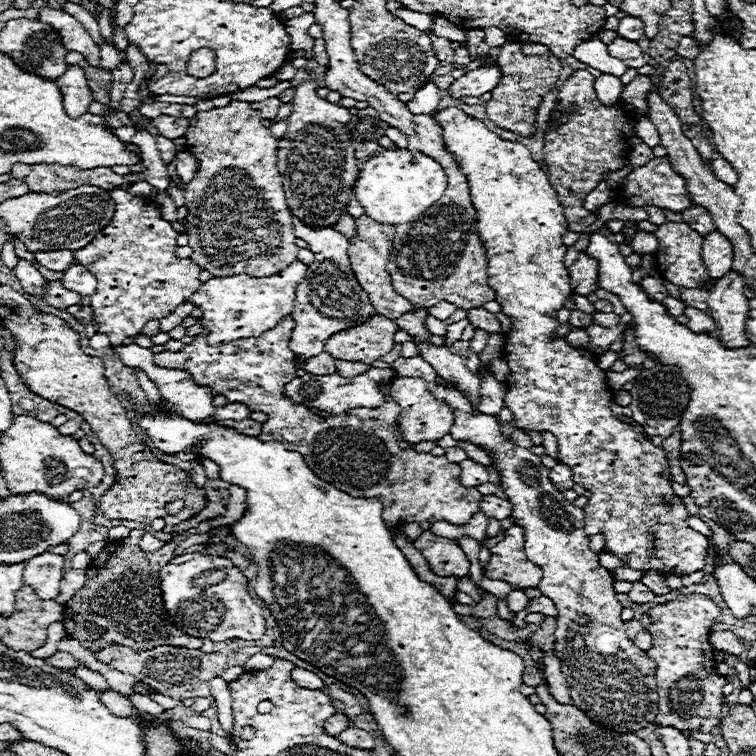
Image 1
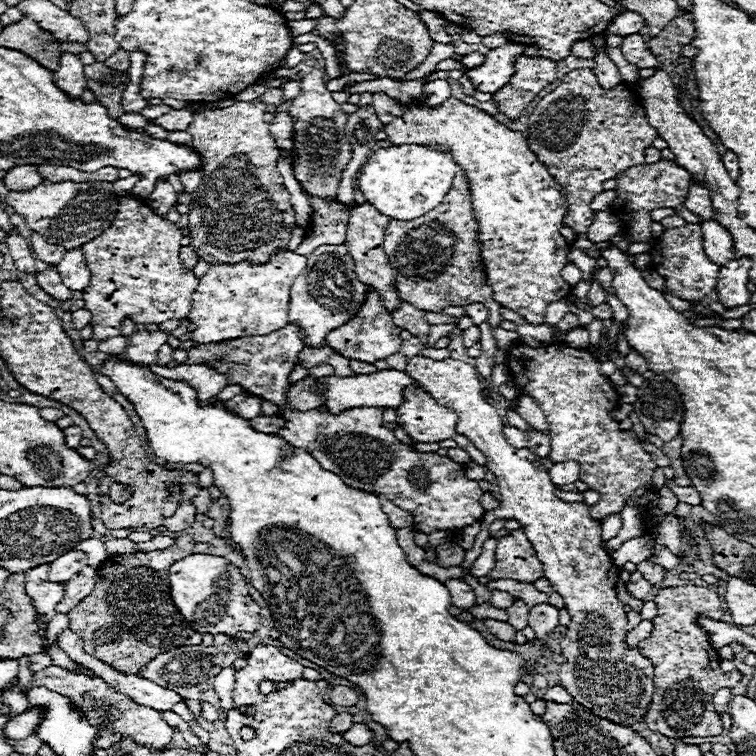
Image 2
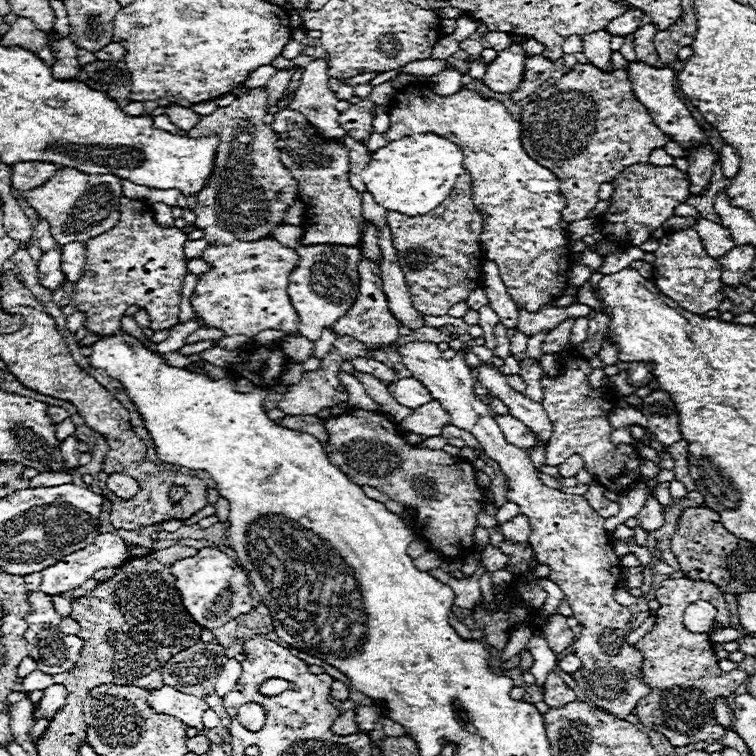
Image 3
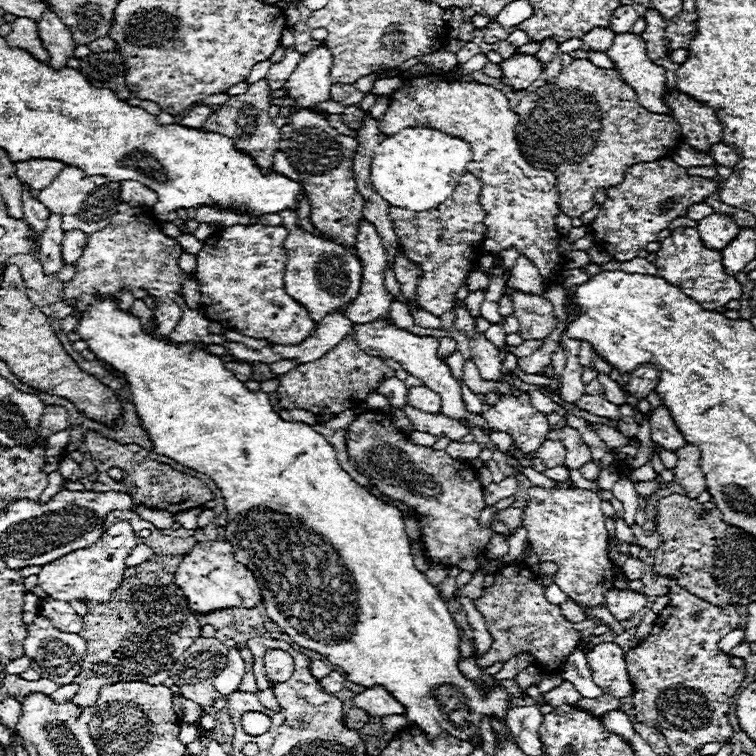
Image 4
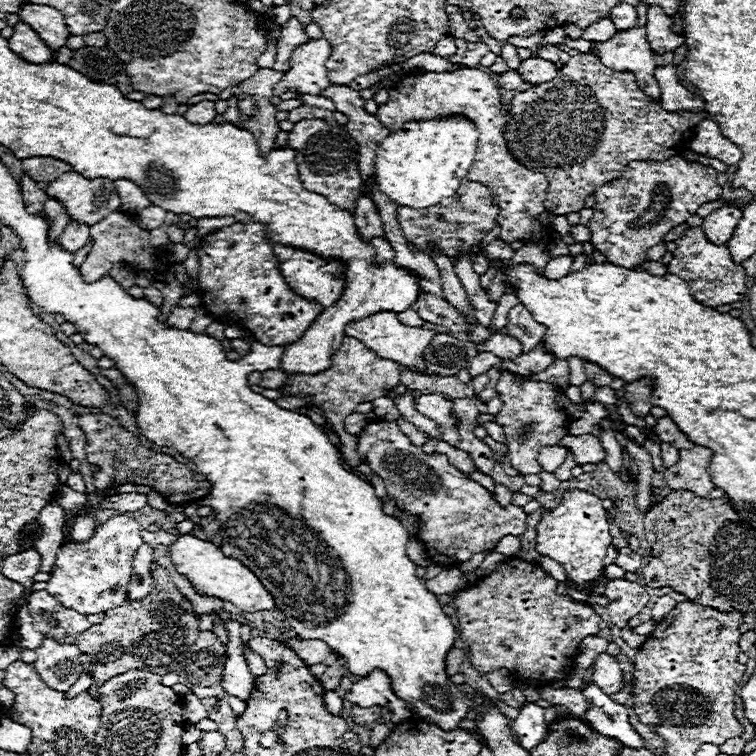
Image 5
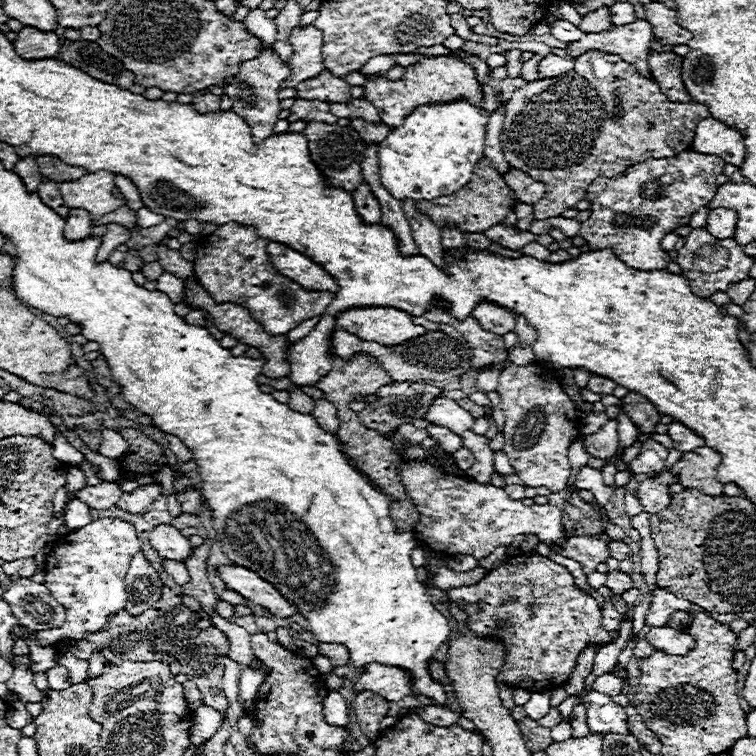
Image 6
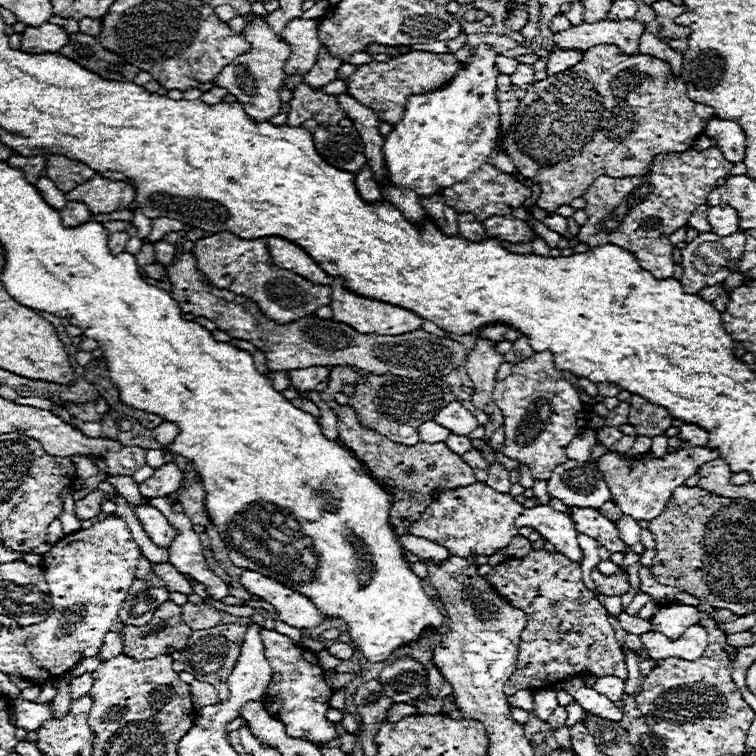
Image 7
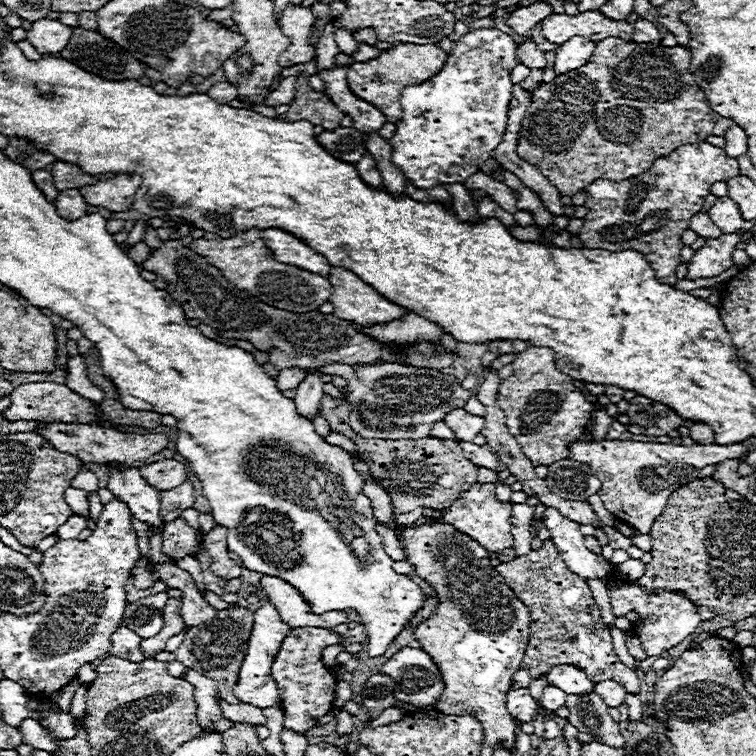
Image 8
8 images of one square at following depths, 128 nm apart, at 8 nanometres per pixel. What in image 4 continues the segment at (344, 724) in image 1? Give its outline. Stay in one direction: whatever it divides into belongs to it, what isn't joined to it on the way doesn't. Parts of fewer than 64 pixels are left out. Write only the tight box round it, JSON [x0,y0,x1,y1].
[344,706,370,730]

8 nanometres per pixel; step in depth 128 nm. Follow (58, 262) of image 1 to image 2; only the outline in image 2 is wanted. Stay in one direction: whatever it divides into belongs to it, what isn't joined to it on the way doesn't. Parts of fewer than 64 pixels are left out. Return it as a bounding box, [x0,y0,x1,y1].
[30,234,66,264]

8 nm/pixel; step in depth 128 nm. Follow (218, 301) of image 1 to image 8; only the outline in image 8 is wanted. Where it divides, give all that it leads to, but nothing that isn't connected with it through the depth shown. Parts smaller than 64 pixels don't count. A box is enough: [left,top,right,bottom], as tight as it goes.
[188,228,332,312]

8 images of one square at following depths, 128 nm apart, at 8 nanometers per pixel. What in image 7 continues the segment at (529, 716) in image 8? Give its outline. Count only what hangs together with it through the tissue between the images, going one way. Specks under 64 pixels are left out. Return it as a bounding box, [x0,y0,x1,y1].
[508,690,534,712]

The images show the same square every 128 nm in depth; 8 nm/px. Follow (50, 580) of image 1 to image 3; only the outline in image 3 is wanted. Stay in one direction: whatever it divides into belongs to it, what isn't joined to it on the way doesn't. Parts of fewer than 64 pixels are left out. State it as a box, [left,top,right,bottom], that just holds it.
[24,572,84,674]

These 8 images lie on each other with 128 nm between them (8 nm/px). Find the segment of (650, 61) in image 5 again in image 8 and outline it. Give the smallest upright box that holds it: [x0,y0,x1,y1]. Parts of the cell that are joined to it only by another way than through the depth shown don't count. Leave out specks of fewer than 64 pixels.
[542,10,632,44]

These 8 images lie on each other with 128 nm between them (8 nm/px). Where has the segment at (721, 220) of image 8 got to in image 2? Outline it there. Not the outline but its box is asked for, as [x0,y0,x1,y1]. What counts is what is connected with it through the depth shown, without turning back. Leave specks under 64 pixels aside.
[702,220,736,266]

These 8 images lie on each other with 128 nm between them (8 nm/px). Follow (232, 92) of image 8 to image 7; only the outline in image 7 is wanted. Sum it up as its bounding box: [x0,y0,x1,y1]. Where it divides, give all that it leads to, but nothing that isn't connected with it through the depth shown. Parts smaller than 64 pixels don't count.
[200,86,228,104]

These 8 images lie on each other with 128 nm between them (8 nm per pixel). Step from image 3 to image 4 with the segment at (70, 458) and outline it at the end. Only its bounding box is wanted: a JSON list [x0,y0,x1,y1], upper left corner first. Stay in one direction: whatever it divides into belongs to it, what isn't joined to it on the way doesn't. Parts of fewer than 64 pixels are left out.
[60,458,82,482]

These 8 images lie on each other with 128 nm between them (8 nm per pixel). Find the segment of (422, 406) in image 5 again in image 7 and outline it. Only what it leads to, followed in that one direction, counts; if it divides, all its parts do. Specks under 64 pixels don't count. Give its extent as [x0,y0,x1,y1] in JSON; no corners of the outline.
[434,402,480,436]

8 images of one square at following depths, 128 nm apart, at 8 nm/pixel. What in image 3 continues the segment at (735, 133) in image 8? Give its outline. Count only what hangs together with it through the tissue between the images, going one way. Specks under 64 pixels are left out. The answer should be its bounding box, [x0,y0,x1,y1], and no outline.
[718,144,740,178]

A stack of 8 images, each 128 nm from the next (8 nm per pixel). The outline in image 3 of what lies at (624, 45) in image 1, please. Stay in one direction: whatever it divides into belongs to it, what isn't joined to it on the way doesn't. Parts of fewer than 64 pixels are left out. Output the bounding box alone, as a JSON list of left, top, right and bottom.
[634,22,658,66]

